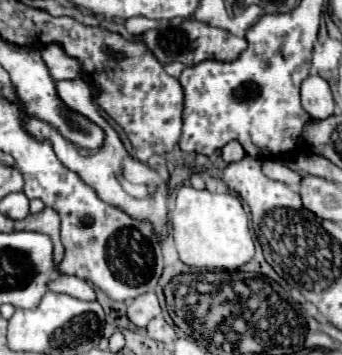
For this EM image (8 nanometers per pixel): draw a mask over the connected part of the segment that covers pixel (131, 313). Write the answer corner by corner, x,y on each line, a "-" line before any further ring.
143,293
127,301
127,317
137,327
147,327
147,323
159,313
161,313
161,307
155,293

